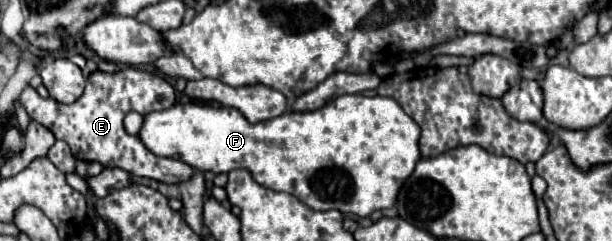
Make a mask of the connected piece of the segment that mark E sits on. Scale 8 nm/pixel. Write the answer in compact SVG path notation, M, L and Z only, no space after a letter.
M127 66L119 72L95 70L87 78L85 92L73 104L59 104L53 98L41 98L35 88L27 86L19 98L29 118L49 128L57 140L69 144L73 156L85 162L101 162L109 168L121 168L131 176L145 176L159 182L181 182L193 174L191 166L177 162L175 158L157 158L153 152L145 150L137 136L129 136L123 128L123 118L127 112L135 110L139 114L149 114L153 110L165 110L175 104L175 90L161 76Z

